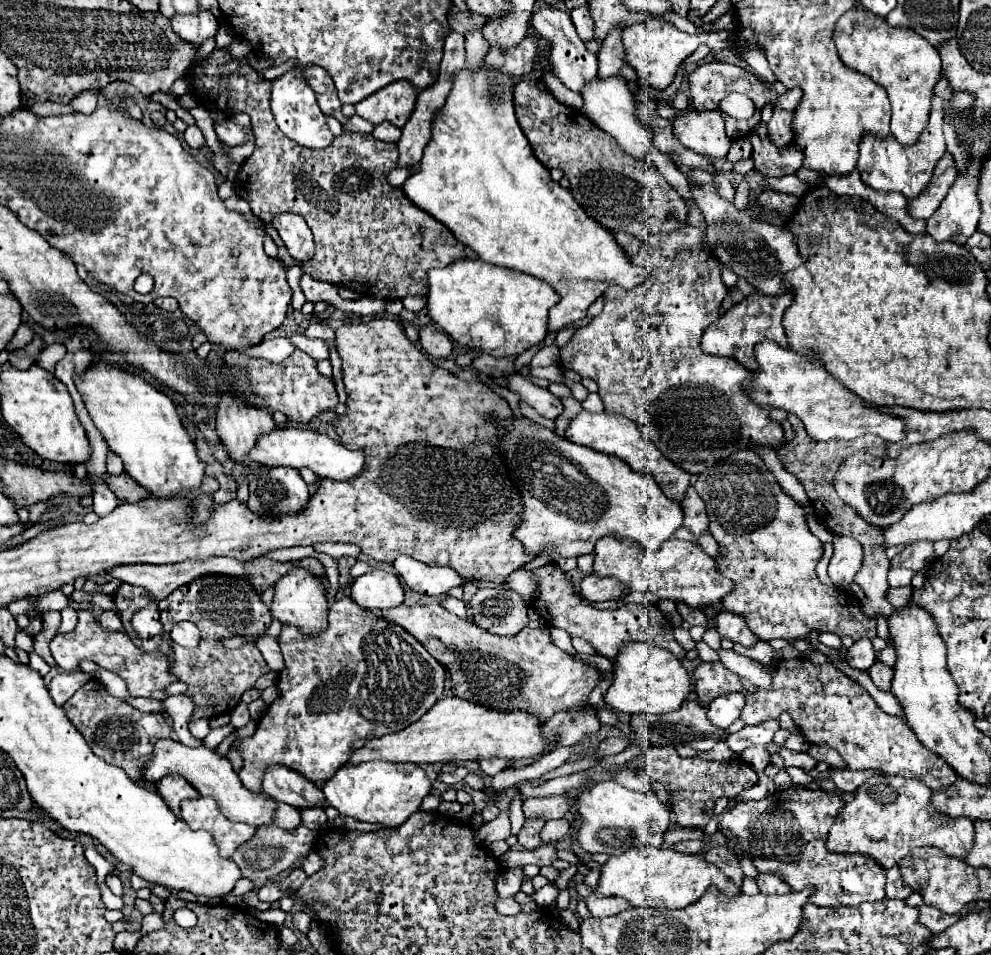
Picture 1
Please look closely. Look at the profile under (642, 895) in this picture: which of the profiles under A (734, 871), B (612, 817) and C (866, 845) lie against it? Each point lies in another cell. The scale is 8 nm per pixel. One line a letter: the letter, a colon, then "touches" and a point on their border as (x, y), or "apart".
A: touches (721, 871)
B: touches (637, 848)
C: apart

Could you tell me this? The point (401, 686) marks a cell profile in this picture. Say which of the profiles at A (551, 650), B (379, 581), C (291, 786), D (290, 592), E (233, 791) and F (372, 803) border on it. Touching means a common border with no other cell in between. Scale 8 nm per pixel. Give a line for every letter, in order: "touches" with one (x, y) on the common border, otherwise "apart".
A: touches (414, 637)
B: touches (362, 606)
C: touches (289, 768)
D: touches (313, 633)
E: touches (245, 786)
F: touches (333, 773)

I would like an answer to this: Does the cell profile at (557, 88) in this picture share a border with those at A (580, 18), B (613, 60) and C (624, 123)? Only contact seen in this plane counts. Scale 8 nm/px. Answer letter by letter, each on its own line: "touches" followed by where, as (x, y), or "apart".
A: apart
B: apart
C: touches (582, 100)

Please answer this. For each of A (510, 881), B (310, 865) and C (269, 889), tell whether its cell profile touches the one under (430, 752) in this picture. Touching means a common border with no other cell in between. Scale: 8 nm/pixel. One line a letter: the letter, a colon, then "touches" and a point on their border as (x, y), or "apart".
A: apart
B: apart
C: apart

